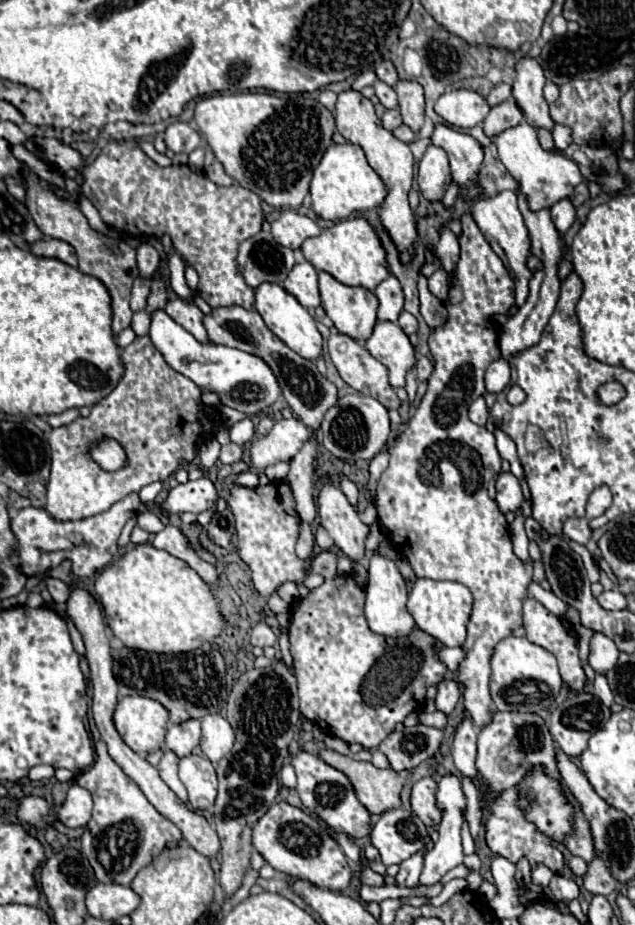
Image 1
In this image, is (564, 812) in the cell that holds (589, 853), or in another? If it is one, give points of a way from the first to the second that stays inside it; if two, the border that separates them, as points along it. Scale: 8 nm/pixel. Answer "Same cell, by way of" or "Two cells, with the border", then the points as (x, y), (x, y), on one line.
Two cells, with the border (562, 847), (564, 845), (564, 842), (566, 841), (566, 838), (574, 833), (575, 822), (574, 805), (572, 804), (572, 801), (568, 798), (567, 791)

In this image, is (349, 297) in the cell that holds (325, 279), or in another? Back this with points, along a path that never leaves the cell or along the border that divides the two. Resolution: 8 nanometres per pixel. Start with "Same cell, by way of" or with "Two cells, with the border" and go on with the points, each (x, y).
Same cell, by way of (335, 289)

